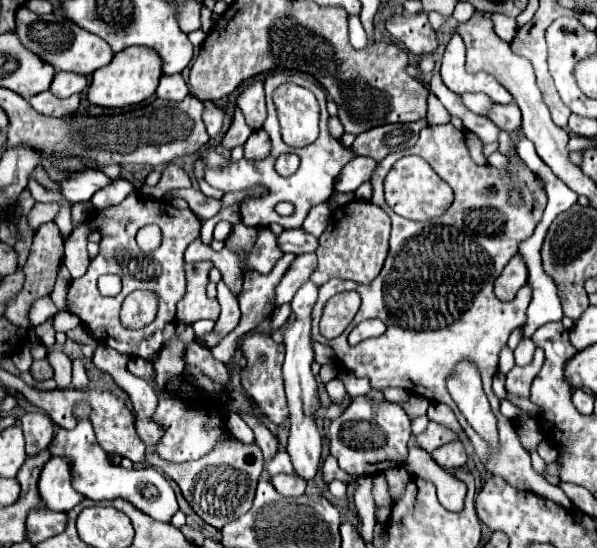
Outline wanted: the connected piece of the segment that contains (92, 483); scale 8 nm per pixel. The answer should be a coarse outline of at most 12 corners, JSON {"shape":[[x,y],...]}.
{"shape":[[89,407],[49,445],[67,457],[73,489],[93,501],[127,499],[157,521],[179,511],[155,467],[113,465]]}

